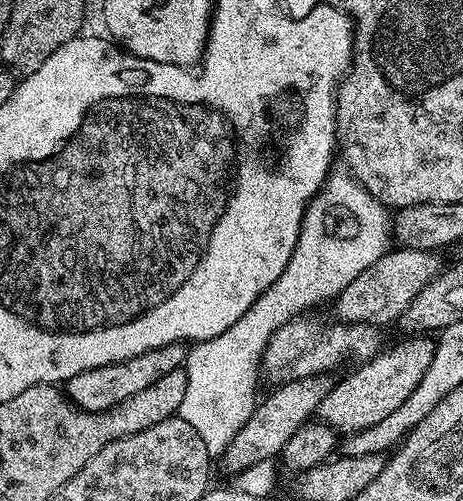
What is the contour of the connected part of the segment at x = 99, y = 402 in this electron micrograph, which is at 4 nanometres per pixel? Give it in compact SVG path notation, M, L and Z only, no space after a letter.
M166 345L153 351L145 351L145 355L137 355L128 361L121 363L109 363L105 367L93 367L81 371L81 375L73 375L65 382L65 392L71 402L79 409L90 413L109 411L109 407L117 407L117 403L125 403L133 395L145 391L145 387L153 387L157 379L169 375L169 371L177 371L184 368L187 359L188 346Z

